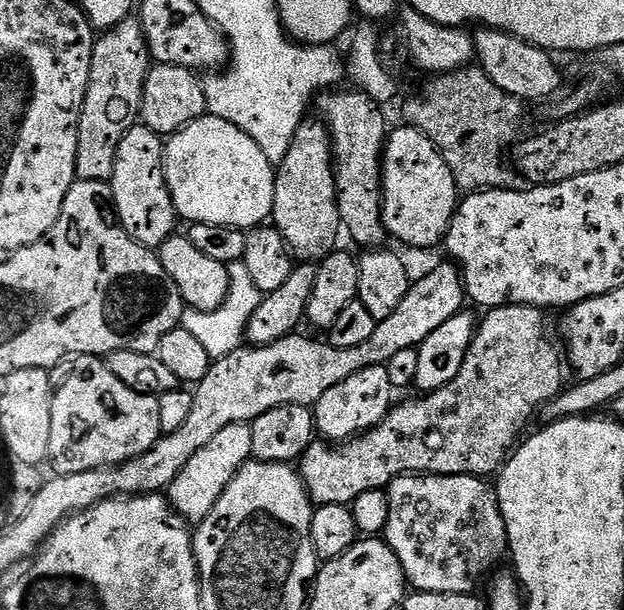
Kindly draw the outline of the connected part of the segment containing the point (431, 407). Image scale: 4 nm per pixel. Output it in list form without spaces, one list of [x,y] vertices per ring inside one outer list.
[[[505,304],[499,308],[489,309],[489,311],[481,317],[474,334],[474,341],[471,342],[468,354],[464,358],[464,366],[460,366],[460,374],[456,374],[456,378],[452,378],[452,382],[448,382],[448,386],[440,386],[440,390],[419,395],[417,397],[419,400],[406,400],[403,404],[401,404],[401,402],[395,403],[393,407],[391,407],[390,413],[387,414],[380,423],[370,429],[370,431],[363,432],[361,436],[354,437],[354,439],[349,442],[315,442],[310,444],[300,461],[300,475],[306,487],[306,493],[310,495],[311,501],[313,501],[315,505],[345,504],[349,506],[353,504],[356,498],[360,498],[360,494],[364,494],[364,490],[376,490],[377,488],[383,490],[389,489],[391,482],[394,481],[397,476],[408,476],[411,474],[477,476],[479,478],[493,477],[495,473],[501,469],[502,465],[506,463],[508,457],[511,455],[512,449],[519,443],[523,433],[527,431],[525,428],[529,426],[530,419],[536,414],[538,416],[539,413],[543,411],[544,405],[547,402],[557,398],[557,396],[563,392],[564,385],[567,383],[567,369],[564,367],[563,353],[560,351],[557,343],[554,345],[553,342],[550,341],[550,336],[546,333],[546,320],[542,316],[545,316],[543,309],[524,306],[523,304]]]

